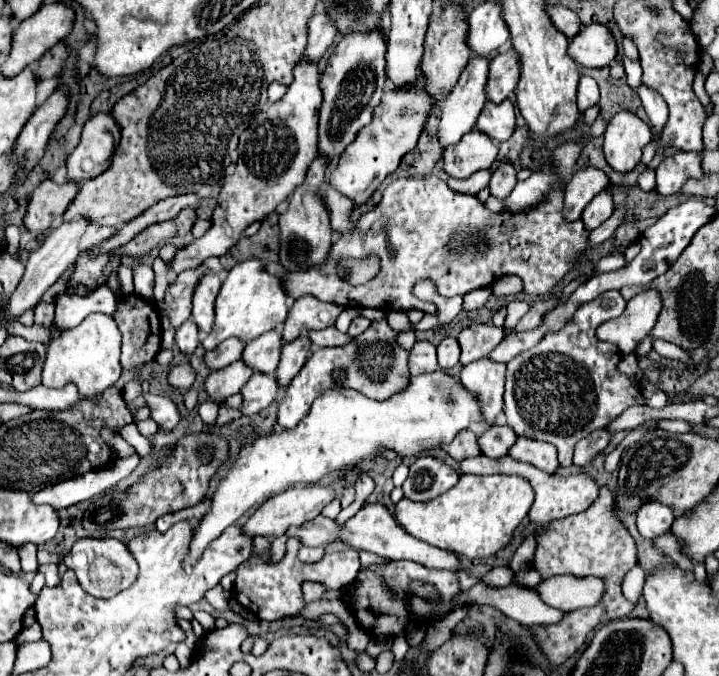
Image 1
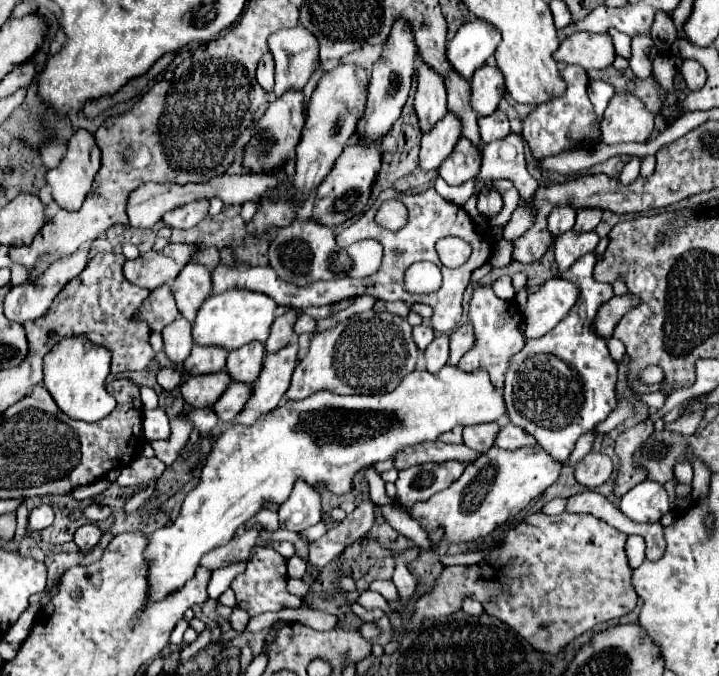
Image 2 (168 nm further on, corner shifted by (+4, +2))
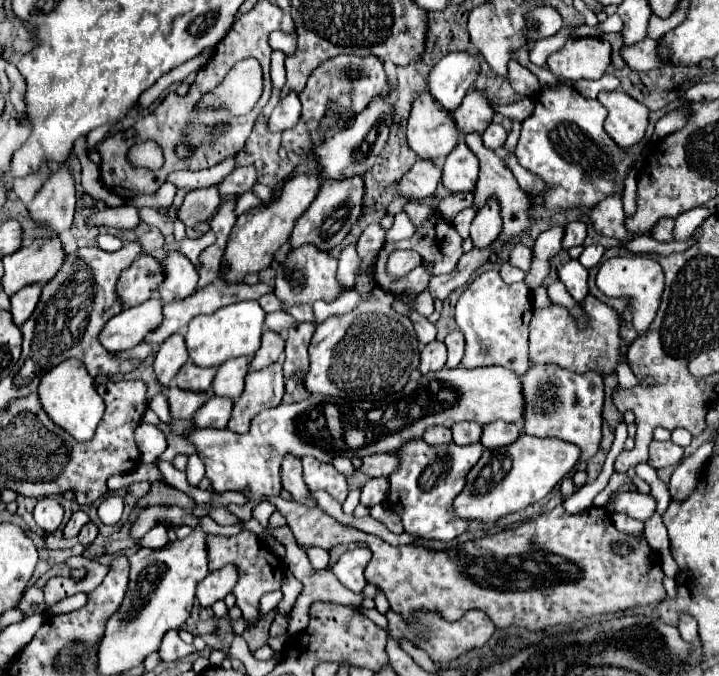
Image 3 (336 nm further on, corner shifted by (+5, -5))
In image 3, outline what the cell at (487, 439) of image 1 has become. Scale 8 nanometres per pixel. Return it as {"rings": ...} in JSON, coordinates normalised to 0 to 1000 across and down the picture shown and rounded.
{"rings":[[[636,624],[636,630],[627,633],[630,639],[630,654],[633,657],[661,657],[669,651],[669,630],[663,624]]]}

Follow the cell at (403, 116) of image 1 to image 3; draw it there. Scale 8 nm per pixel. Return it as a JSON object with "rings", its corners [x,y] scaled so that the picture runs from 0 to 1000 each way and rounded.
{"rings":[[[502,260],[477,266],[477,269],[449,269],[438,296],[433,299],[433,305],[410,328],[410,337],[408,337],[405,352],[402,352],[405,367],[435,361],[444,370],[458,373],[469,361],[474,361],[474,355],[485,346],[488,334],[494,331],[494,325],[502,320],[505,284],[508,281],[505,281],[505,263]]]}

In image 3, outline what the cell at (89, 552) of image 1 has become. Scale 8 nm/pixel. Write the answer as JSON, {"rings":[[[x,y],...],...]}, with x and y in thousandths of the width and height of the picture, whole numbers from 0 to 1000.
{"rings":[[[121,772],[115,781],[113,781],[113,790],[110,790],[110,802],[115,805],[115,808],[124,808],[132,796],[135,796],[135,775],[129,775],[129,772]]]}

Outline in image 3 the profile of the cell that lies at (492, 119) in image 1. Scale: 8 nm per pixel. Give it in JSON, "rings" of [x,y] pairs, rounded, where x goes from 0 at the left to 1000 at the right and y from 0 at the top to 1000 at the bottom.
{"rings":[[[683,183],[672,198],[669,198],[669,207],[677,219],[683,222],[694,222],[700,213],[702,213],[702,204],[705,204],[705,195],[697,183]]]}

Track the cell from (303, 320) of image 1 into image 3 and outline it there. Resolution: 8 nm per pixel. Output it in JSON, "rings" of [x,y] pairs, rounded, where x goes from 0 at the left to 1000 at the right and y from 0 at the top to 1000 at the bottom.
{"rings":[[[369,488],[369,491],[366,491],[366,500],[363,500],[363,515],[360,515],[360,521],[349,530],[346,544],[349,544],[349,547],[363,547],[363,544],[385,536],[385,533],[391,530],[394,518],[396,518],[396,503],[394,503],[385,491]]]}

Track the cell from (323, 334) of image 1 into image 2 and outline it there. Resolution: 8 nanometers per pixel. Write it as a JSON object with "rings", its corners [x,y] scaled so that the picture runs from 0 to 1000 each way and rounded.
{"rings":[[[420,463],[409,481],[409,493],[412,496],[423,496],[423,493],[431,493],[431,496],[439,496],[442,493],[442,484],[439,484],[439,472],[428,469],[426,463]]]}

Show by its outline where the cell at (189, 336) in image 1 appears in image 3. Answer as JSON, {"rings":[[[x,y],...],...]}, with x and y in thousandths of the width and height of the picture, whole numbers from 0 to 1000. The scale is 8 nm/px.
{"rings":[[[241,494],[238,500],[232,500],[218,524],[216,524],[216,556],[218,565],[224,571],[235,571],[235,565],[243,559],[243,553],[249,550],[249,544],[260,536],[260,515],[257,515],[257,503],[252,494]]]}

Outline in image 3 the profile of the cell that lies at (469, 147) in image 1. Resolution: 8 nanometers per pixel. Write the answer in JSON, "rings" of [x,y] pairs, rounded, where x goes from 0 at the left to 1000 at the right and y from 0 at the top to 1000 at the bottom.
{"rings":[[[638,210],[638,216],[619,234],[613,269],[624,284],[658,284],[663,272],[663,257],[663,231],[652,222],[652,216],[647,216],[647,210]]]}

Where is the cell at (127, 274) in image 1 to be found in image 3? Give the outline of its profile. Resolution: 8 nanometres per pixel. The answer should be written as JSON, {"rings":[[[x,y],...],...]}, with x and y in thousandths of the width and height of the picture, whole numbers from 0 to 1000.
{"rings":[[[196,376],[179,396],[168,402],[163,414],[163,441],[174,456],[191,453],[218,435],[221,420],[227,417],[227,396],[210,379]]]}

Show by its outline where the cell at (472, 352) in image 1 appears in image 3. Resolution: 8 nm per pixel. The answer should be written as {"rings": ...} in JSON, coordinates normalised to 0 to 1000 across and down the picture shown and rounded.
{"rings":[[[638,488],[622,494],[619,512],[622,512],[622,544],[636,544],[644,530],[644,515],[647,515],[644,494]]]}

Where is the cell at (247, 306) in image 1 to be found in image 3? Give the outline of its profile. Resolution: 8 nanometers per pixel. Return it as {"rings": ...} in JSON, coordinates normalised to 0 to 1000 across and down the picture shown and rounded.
{"rings":[[[330,447],[324,453],[313,453],[293,467],[274,467],[263,476],[257,509],[263,530],[274,541],[307,541],[318,530],[330,527],[352,527],[360,518],[363,491],[366,491],[369,462],[360,447]]]}

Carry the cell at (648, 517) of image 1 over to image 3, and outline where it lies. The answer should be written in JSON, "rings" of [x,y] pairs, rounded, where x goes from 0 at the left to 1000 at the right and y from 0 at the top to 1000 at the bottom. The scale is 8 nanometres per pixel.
{"rings":[[[875,725],[875,728],[861,728],[847,740],[847,749],[855,757],[872,760],[878,766],[900,769],[911,757],[911,740],[903,731],[894,731],[889,725]]]}

